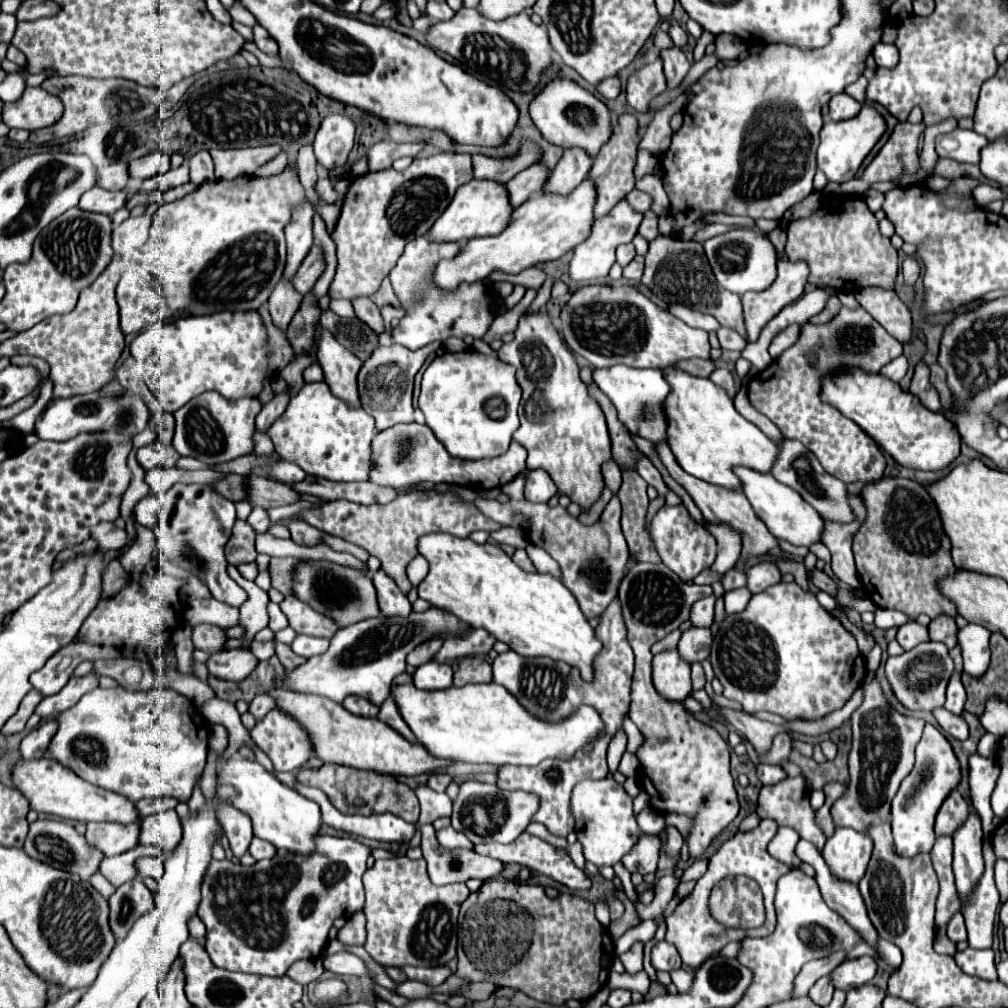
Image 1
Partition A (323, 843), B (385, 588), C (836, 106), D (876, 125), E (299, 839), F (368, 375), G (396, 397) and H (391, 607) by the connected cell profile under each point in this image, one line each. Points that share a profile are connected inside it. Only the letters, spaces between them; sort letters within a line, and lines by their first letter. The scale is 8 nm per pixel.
A
B H
C
D
E
F G

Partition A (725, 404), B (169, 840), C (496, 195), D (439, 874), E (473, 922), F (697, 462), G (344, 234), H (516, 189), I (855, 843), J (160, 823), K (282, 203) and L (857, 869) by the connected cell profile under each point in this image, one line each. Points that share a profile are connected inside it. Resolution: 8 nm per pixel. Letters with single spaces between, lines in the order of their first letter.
A F
B J
C
D
E
G
H
I L
K

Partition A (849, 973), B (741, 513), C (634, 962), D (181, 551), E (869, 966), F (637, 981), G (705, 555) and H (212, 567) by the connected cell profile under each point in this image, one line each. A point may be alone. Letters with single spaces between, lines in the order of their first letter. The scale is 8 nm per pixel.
A E
B
C
D H
F
G

